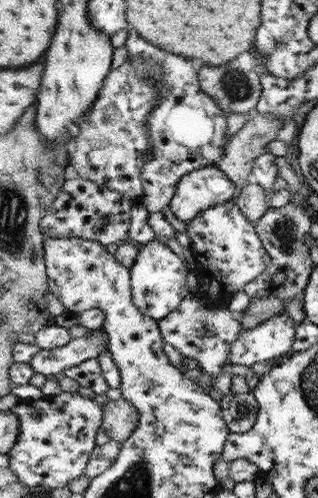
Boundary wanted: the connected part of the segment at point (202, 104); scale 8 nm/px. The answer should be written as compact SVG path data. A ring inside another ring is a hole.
M129 30L125 46L128 47L129 58L134 60L133 66L140 67L141 74L146 74L149 69L145 63L155 63L156 72L162 72L164 76L160 87L161 100L157 109L147 118L149 141L154 146L154 156L144 167L144 194L139 199L149 212L162 212L171 205L181 177L195 169L219 165L229 140L232 140L226 124L228 115L215 99L201 90L191 60L155 48L153 44L139 38L135 30Z

